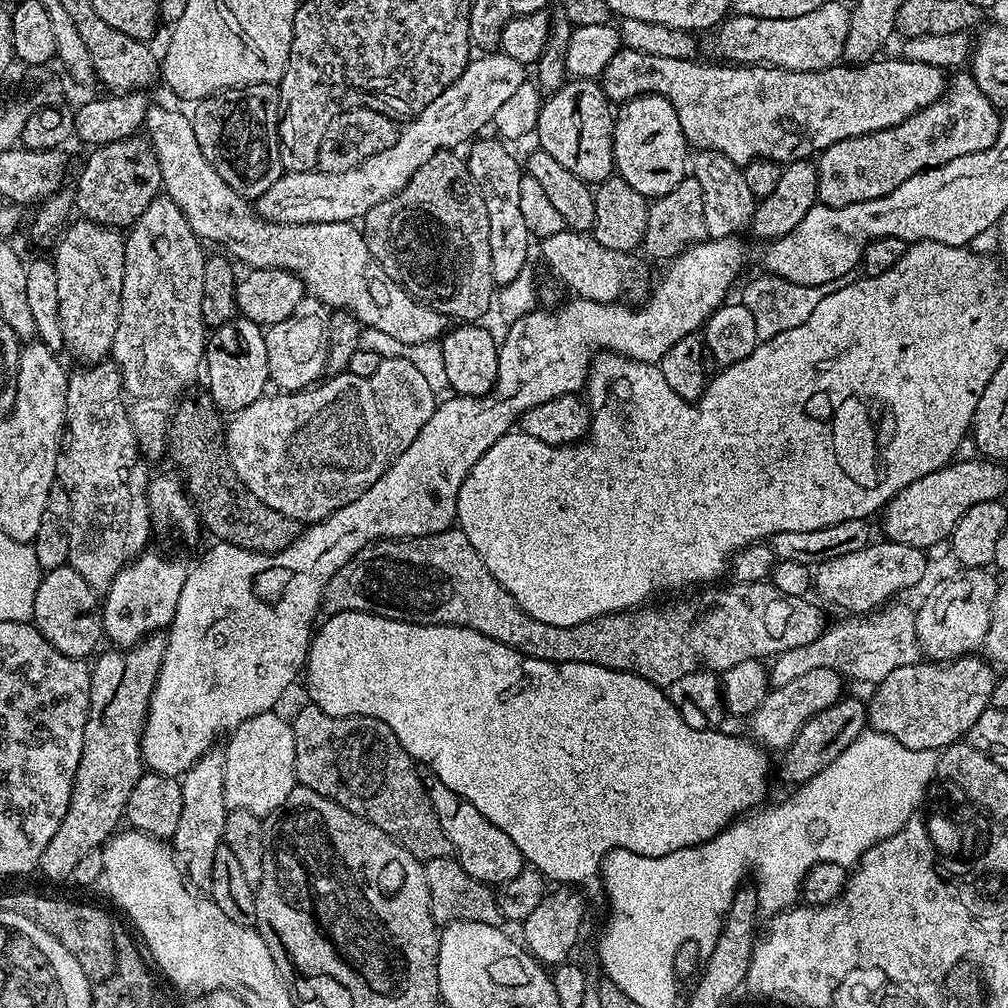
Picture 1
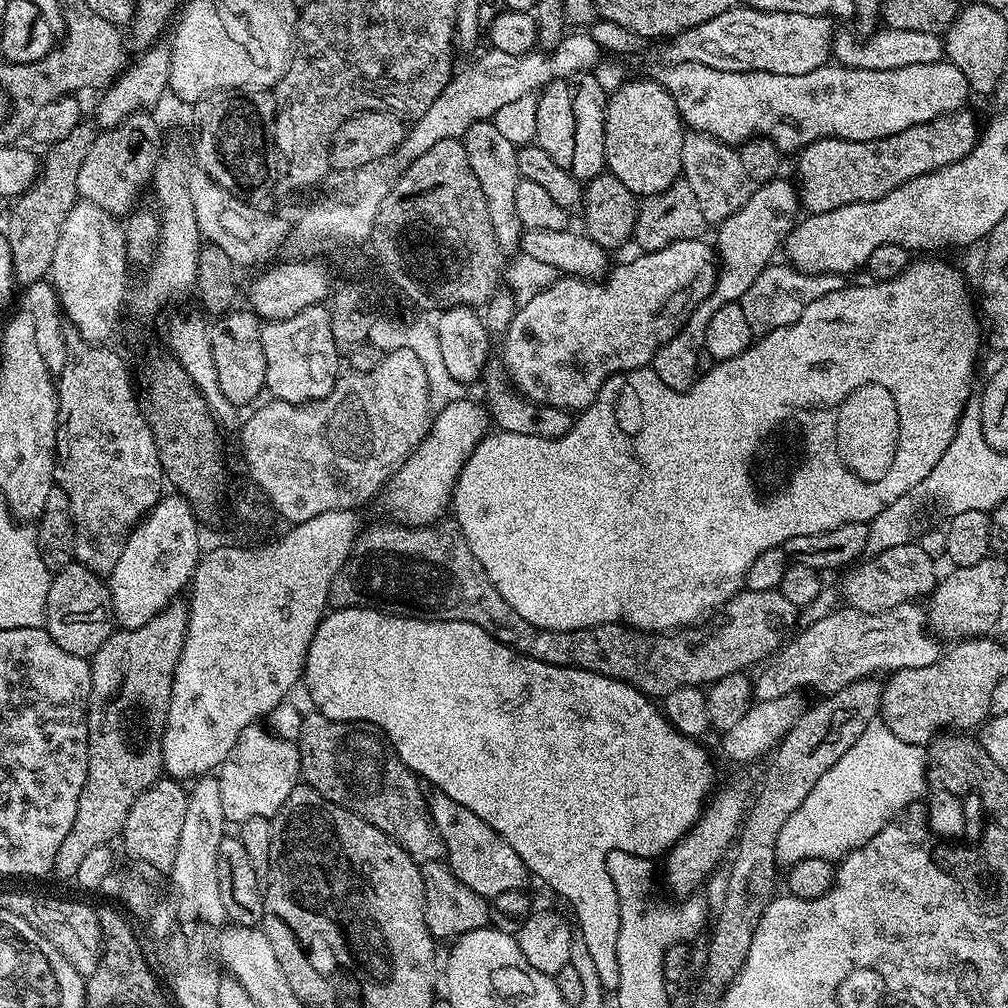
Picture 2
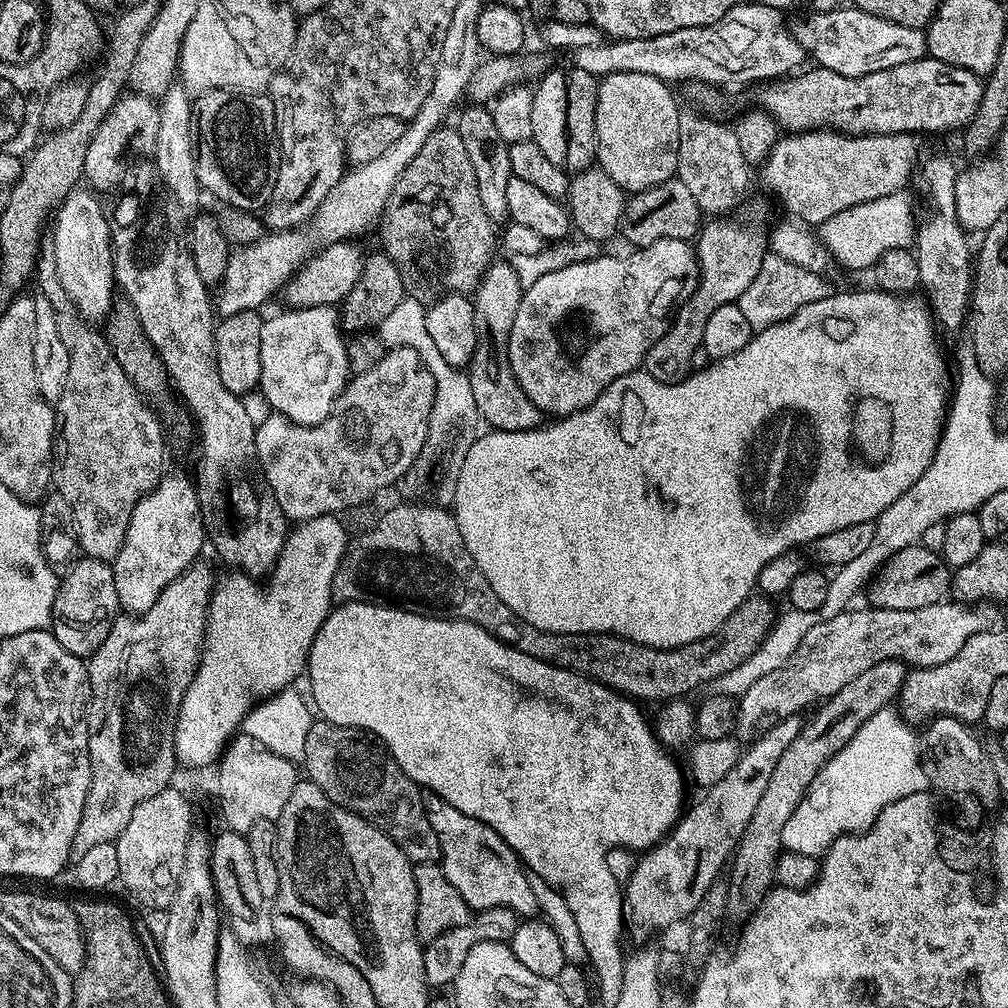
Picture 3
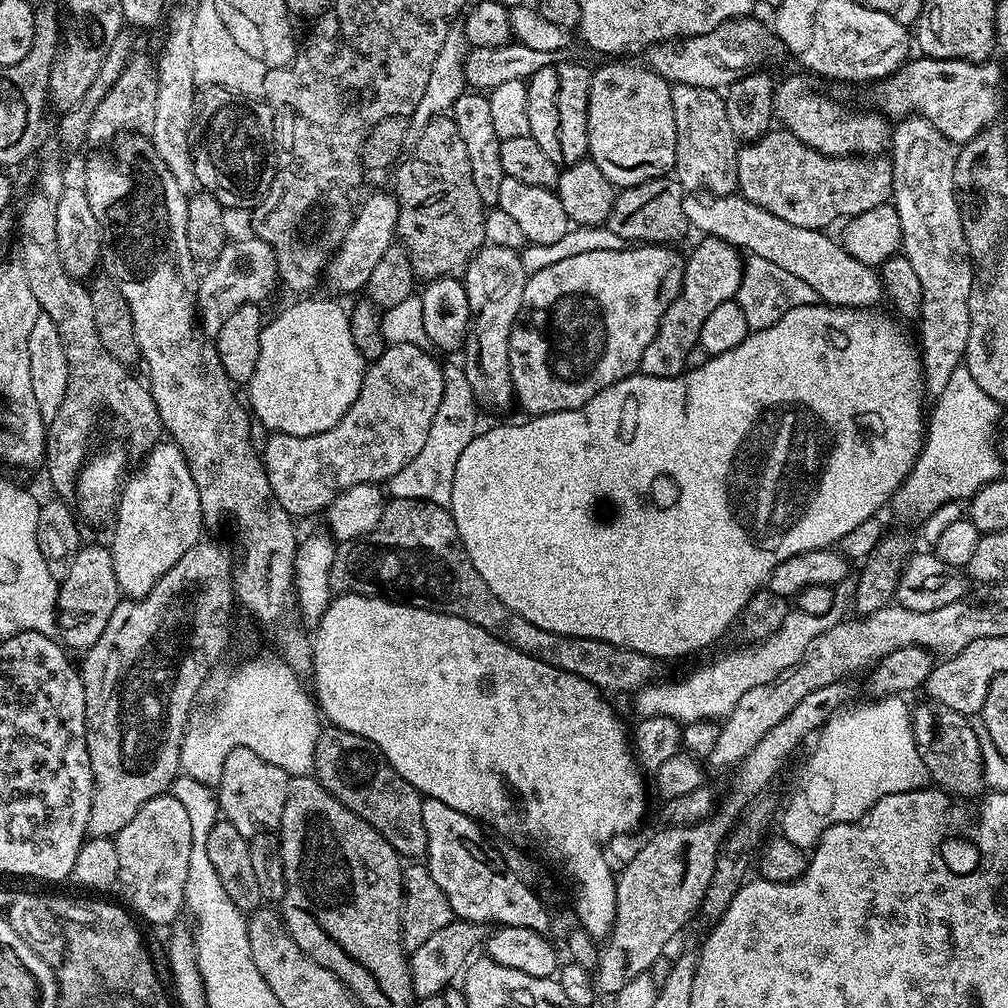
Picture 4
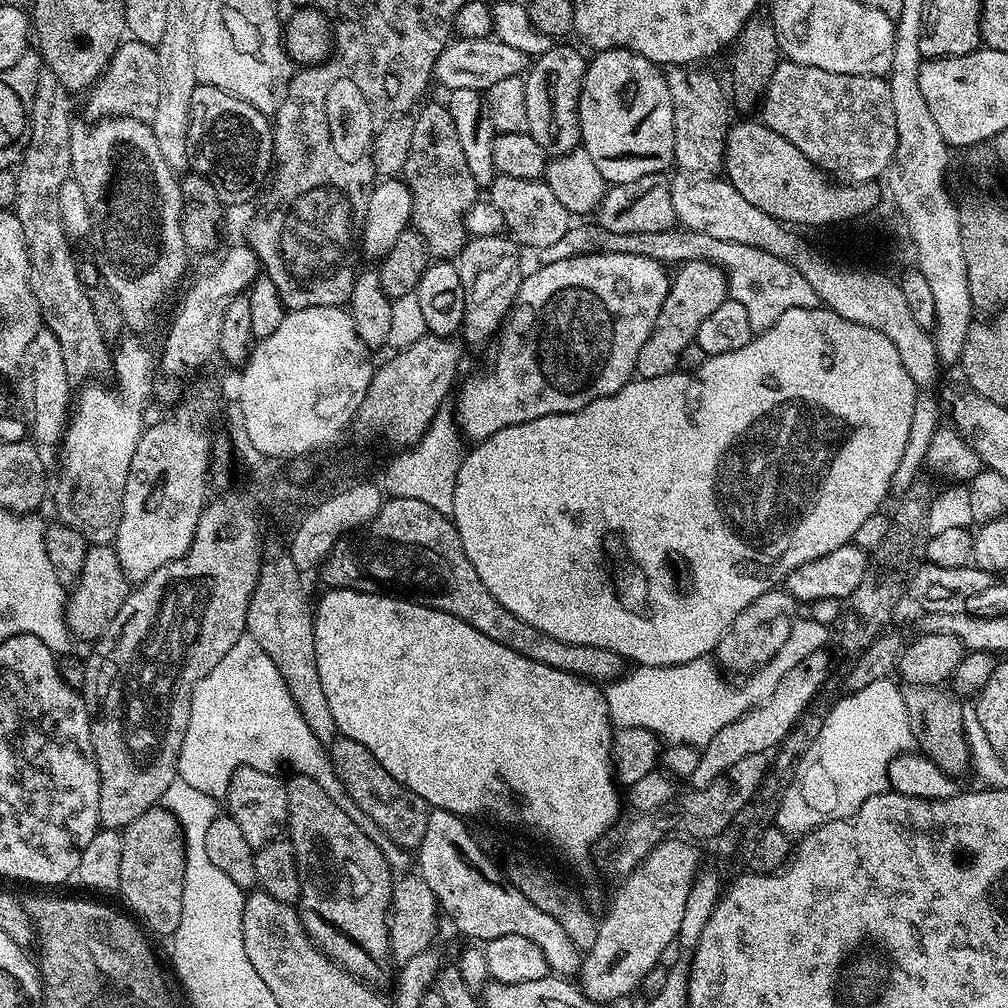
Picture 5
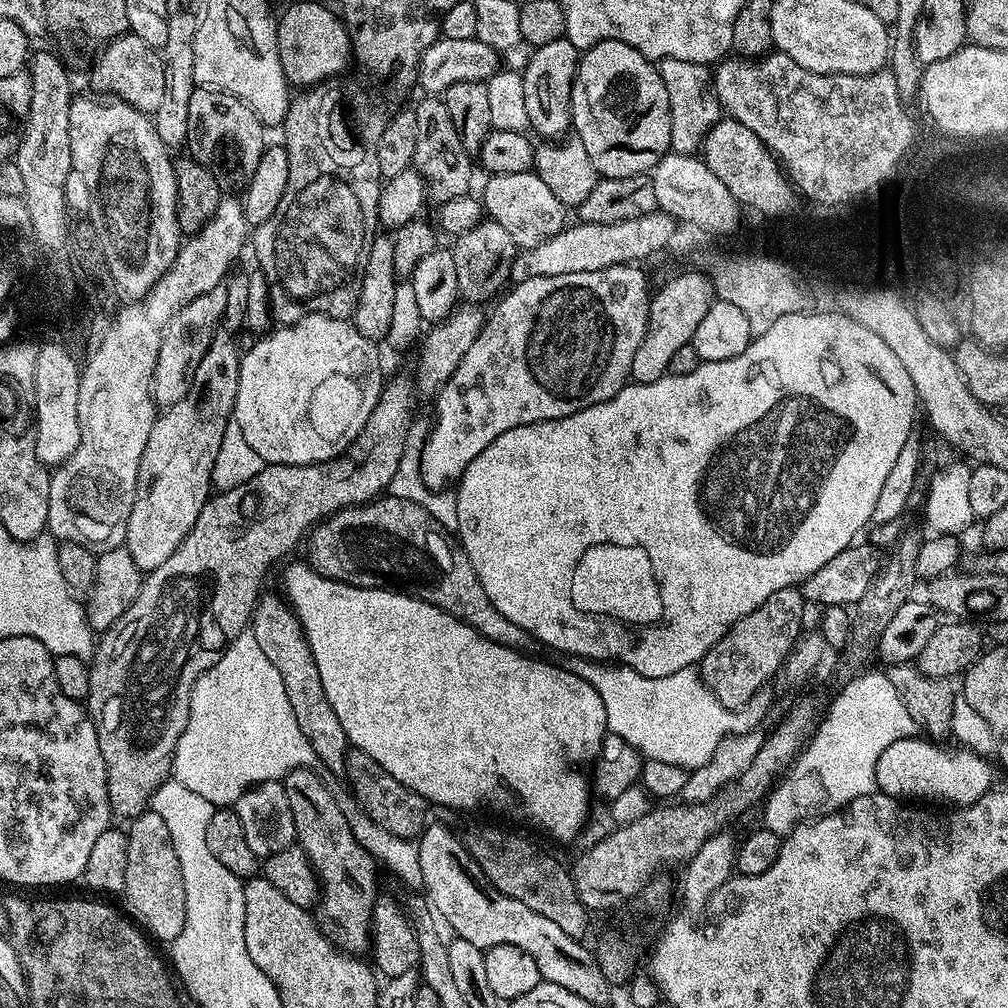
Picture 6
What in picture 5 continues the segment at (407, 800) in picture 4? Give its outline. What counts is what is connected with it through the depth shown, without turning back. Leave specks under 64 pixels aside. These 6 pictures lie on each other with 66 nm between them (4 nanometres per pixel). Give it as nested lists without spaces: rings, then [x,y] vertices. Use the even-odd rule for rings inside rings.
[[[340,736],[331,741],[330,759],[334,768],[334,774],[338,776],[338,782],[346,788],[346,794],[358,802],[358,807],[366,818],[374,818],[378,826],[387,834],[395,844],[400,848],[409,850],[419,849],[422,838],[426,838],[426,822],[430,806],[414,790],[410,790],[362,742],[354,742],[350,738]]]

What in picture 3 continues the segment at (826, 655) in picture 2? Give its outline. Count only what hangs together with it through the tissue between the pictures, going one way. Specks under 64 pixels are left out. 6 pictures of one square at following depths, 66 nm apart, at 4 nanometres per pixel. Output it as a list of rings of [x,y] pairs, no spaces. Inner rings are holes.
[[[941,602],[934,606],[922,606],[918,610],[886,610],[871,606],[853,607],[851,610],[838,614],[836,618],[811,627],[801,645],[781,669],[763,675],[758,682],[754,683],[754,686],[750,686],[748,690],[738,696],[739,731],[750,731],[759,720],[767,721],[769,718],[803,713],[803,708],[811,709],[819,702],[827,700],[838,690],[842,690],[842,686],[846,686],[846,682],[858,678],[858,674],[870,670],[870,666],[878,666],[878,662],[902,660],[912,668],[942,666],[942,662],[950,662],[950,658],[954,658],[954,654],[958,654],[958,650],[962,650],[962,646],[966,646],[966,642],[970,638],[974,638],[974,634],[990,632],[1001,623],[1000,612],[996,609],[999,607],[995,603],[948,603]]]

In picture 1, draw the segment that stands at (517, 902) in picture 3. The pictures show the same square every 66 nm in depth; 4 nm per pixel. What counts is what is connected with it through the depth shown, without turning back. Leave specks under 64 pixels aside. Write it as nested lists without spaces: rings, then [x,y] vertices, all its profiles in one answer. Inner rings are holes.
[[[425,775],[424,789],[428,792],[430,802],[434,806],[434,814],[438,814],[438,822],[442,822],[442,830],[446,830],[446,838],[450,838],[455,859],[460,861],[462,870],[466,870],[470,878],[489,886],[499,886],[518,878],[518,874],[526,867],[526,861],[518,846],[510,842],[510,834],[498,830],[498,826],[494,826],[494,822],[490,822],[486,814],[478,814],[478,809],[469,800],[463,800],[461,796],[454,794],[454,790],[450,790],[450,786],[446,786],[446,782],[442,782],[438,777]]]

